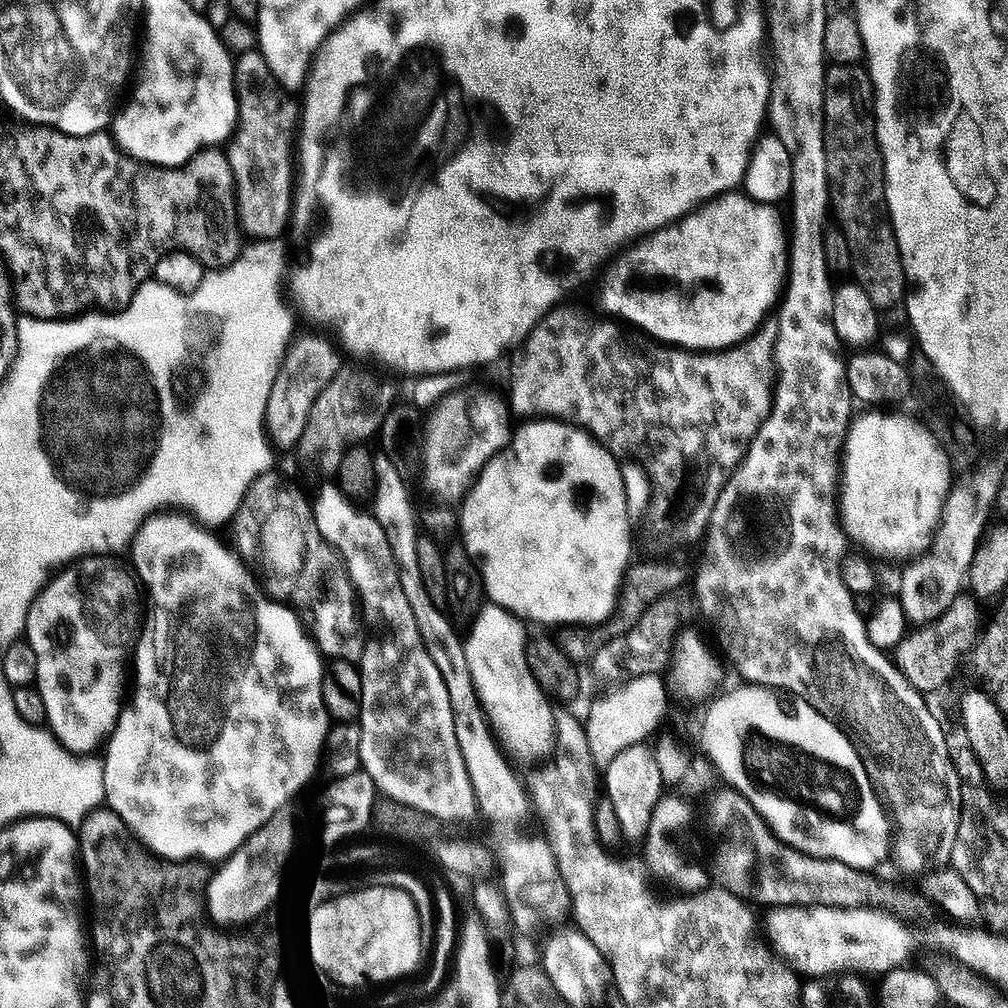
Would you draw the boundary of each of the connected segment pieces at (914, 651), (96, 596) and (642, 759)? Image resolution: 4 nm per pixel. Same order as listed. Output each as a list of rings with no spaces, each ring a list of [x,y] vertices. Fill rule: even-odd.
[[[971,595],[956,596],[939,620],[935,621],[936,645],[929,652],[920,649],[920,636],[916,633],[919,631],[909,631],[908,635],[902,638],[902,642],[894,650],[894,663],[896,669],[906,678],[906,682],[917,692],[929,694],[928,692],[938,691],[951,678],[960,655],[964,651],[967,653],[977,643],[982,631],[982,620],[980,624],[980,612],[976,607],[977,601]]]
[[[108,554],[99,556],[85,556],[67,566],[61,567],[45,584],[44,588],[34,598],[30,606],[30,614],[26,618],[24,636],[28,641],[30,650],[34,650],[34,662],[36,663],[36,679],[34,687],[38,694],[42,694],[42,703],[46,706],[46,727],[55,736],[56,741],[61,744],[67,752],[77,754],[92,754],[101,747],[102,742],[107,741],[112,734],[112,727],[120,717],[120,709],[126,700],[126,688],[124,692],[124,663],[129,663],[130,653],[133,651],[138,629],[142,624],[142,588],[137,577],[127,567],[122,565]]]
[[[648,742],[626,746],[608,767],[603,769],[602,788],[610,802],[614,804],[618,826],[621,827],[621,837],[625,841],[627,839],[643,841],[651,825],[654,806],[660,801],[666,788],[662,770],[658,768],[655,747]]]

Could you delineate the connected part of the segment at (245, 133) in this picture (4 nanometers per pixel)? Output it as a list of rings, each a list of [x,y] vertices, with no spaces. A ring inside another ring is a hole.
[[[259,50],[242,52],[234,60],[234,86],[236,87],[236,105],[238,118],[236,128],[232,132],[232,139],[226,145],[226,155],[230,162],[232,176],[236,180],[236,221],[240,224],[241,233],[252,240],[278,240],[285,235],[292,218],[292,193],[294,191],[294,133],[298,128],[298,104],[291,100],[289,93],[280,85],[278,78],[270,74],[270,66],[266,66],[266,58],[262,58]]]

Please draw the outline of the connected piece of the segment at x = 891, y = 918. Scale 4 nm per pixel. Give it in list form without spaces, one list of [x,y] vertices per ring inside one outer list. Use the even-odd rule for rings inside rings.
[[[768,908],[766,914],[762,928],[768,931],[767,943],[772,951],[808,978],[868,972],[883,974],[905,967],[916,948],[912,924],[881,908]]]

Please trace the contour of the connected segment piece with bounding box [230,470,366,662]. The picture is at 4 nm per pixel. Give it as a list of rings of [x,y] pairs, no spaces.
[[[263,472],[258,478],[254,478],[248,493],[244,495],[244,501],[230,521],[231,547],[235,548],[237,556],[252,569],[268,595],[296,609],[301,621],[310,629],[316,647],[325,657],[358,662],[364,654],[366,625],[362,619],[356,588],[344,569],[344,561],[328,545],[326,538],[318,534],[309,497],[304,497],[298,485],[291,484],[286,477],[279,476],[278,472]]]

